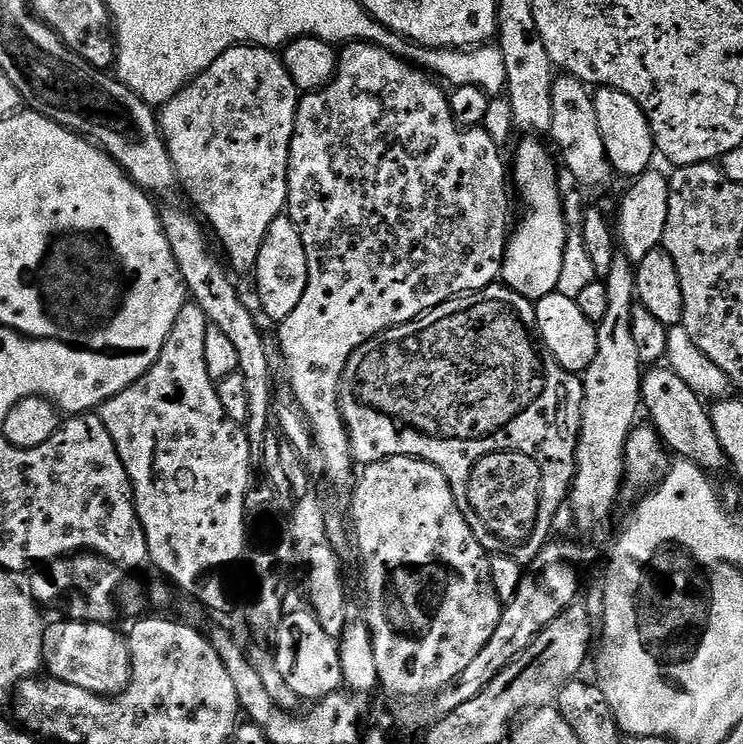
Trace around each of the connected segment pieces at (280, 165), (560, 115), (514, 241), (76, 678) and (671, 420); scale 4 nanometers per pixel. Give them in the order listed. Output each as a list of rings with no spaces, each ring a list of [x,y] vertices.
[[[237,46],[226,50],[226,54],[218,57],[169,104],[159,109],[160,133],[168,144],[179,187],[184,187],[197,208],[195,211],[203,217],[214,236],[216,231],[224,247],[223,255],[226,260],[228,255],[227,263],[237,277],[247,272],[248,275],[255,273],[258,250],[262,250],[266,230],[270,230],[270,222],[285,215],[288,207],[290,142],[296,133],[301,95],[283,59],[273,49],[267,46]]]
[[[560,74],[555,77],[552,81],[552,93],[550,94],[550,103],[552,104],[552,130],[550,133],[550,140],[553,145],[554,143],[557,144],[558,147],[560,147],[560,156],[559,159],[562,161],[564,159],[564,164],[566,167],[568,167],[568,172],[570,175],[573,176],[574,179],[577,180],[580,184],[585,184],[588,188],[600,188],[603,186],[603,184],[608,184],[611,182],[612,179],[614,179],[614,173],[612,171],[612,163],[608,161],[606,158],[606,146],[602,146],[602,130],[598,130],[598,110],[594,110],[594,92],[591,87],[587,84],[583,84],[581,80],[578,78],[574,78],[573,76],[569,76],[567,74]]]
[[[524,138],[524,141],[516,148],[516,165],[511,165],[510,168],[511,175],[514,177],[515,191],[516,188],[520,191],[520,200],[529,208],[529,212],[521,218],[520,225],[517,228],[515,225],[514,231],[511,233],[508,250],[504,253],[504,271],[502,273],[503,283],[507,287],[533,302],[556,291],[558,278],[562,275],[562,258],[568,241],[568,222],[562,203],[562,192],[560,196],[560,180],[556,177],[557,161],[554,156],[554,161],[552,161],[552,156],[548,153],[549,145],[547,143],[544,145],[540,140],[543,139]]]
[[[63,618],[57,624],[49,623],[44,630],[44,663],[47,675],[70,686],[82,686],[99,696],[119,696],[132,681],[132,659],[125,633],[115,632],[112,624],[89,624],[87,620]]]
[[[649,367],[640,381],[640,398],[646,416],[648,412],[647,419],[669,453],[681,460],[692,461],[709,474],[717,474],[726,468],[722,442],[718,442],[718,434],[714,434],[711,411],[702,397],[694,394],[694,390],[690,390],[690,386],[686,386],[686,382],[682,382],[682,378],[678,378],[672,368]]]

